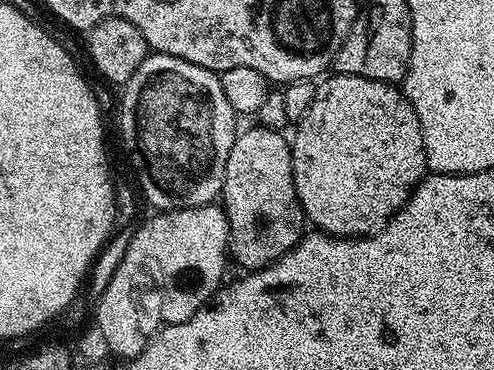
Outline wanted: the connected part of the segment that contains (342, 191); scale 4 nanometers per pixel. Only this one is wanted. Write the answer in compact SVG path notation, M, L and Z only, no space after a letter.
M346 73L332 76L326 76L326 81L317 85L311 107L296 122L297 134L291 137L293 178L301 212L310 226L332 237L356 239L383 228L426 176L423 131L411 103L396 84Z

